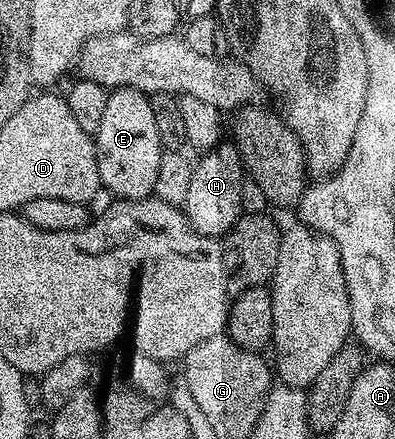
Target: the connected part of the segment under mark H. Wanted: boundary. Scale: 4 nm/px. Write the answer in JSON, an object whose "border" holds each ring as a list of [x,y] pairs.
{"border":[[[231,140],[220,141],[219,145],[206,151],[200,158],[203,159],[192,169],[189,193],[185,195],[181,209],[198,234],[205,238],[220,238],[222,234],[228,234],[244,215],[241,184],[245,171],[239,160],[239,150]]]}

